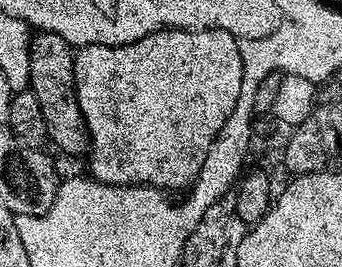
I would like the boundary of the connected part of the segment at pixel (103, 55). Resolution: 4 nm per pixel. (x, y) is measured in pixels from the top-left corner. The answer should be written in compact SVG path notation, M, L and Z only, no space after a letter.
M167 28L157 30L155 34L149 34L135 42L107 44L102 40L94 40L81 47L74 56L74 83L76 84L76 100L80 104L80 112L84 116L86 127L90 133L89 173L96 181L107 182L113 186L149 184L167 192L174 192L173 190L182 192L193 186L200 168L203 167L204 160L209 154L209 149L217 138L217 134L225 126L225 121L228 120L228 116L236 107L242 80L239 69L237 40L226 30L171 30Z

